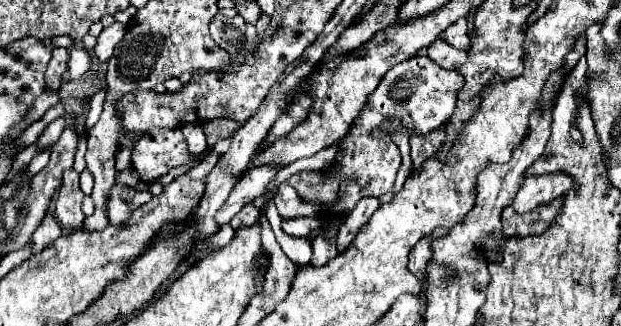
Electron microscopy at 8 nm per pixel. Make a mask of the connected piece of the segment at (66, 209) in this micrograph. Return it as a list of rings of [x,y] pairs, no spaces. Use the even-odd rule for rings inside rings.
[[[70,168],[70,170],[66,170],[66,174],[62,178],[62,186],[60,186],[58,198],[54,202],[54,216],[62,228],[68,228],[68,230],[82,228],[82,222],[84,222],[82,198],[84,198],[84,192],[80,190],[78,172]]]

